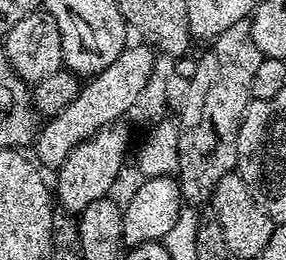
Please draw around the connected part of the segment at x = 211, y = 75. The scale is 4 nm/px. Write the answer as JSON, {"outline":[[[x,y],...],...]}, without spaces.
{"outline":[[[248,20],[230,24],[226,32],[211,39],[209,46],[212,47],[201,56],[196,71],[190,74],[190,92],[178,110],[180,196],[187,205],[189,202],[195,208],[211,203],[218,180],[236,170],[238,132],[252,98],[250,80],[254,80],[254,71],[262,57],[252,39],[252,23]]]}

